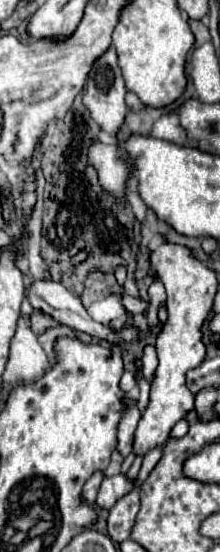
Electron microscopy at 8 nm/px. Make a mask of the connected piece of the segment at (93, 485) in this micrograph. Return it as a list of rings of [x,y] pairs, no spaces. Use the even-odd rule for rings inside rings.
[[[99,471],[99,473],[95,473],[85,485],[83,485],[83,501],[87,503],[87,505],[93,505],[95,503],[95,497],[97,497],[97,491],[99,491],[99,485],[101,485],[101,479],[103,479],[105,475]]]

